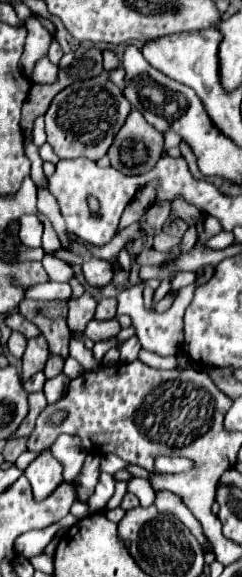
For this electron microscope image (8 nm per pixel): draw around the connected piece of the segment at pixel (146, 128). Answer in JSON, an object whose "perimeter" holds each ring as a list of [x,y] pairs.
{"perimeter":[[[132,109],[108,149],[108,159],[110,165],[124,175],[142,175],[154,169],[162,149],[162,133],[150,127],[140,111]]]}

